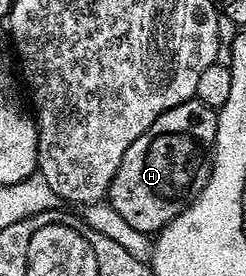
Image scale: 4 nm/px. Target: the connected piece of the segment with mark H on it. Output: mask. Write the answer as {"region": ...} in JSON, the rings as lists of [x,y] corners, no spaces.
{"region":[[[190,100],[170,107],[145,133],[138,135],[108,188],[107,202],[138,231],[155,235],[188,208],[190,198],[206,187],[212,170],[212,151],[216,148],[218,113],[206,103]]]}

